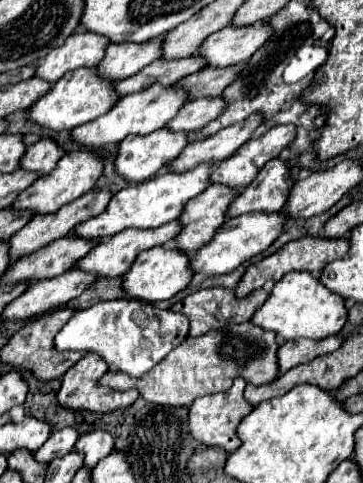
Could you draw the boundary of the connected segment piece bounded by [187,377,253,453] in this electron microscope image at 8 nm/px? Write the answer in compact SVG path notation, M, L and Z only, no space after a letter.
M237 377L233 381L233 385L229 387L229 391L219 393L219 395L207 395L197 399L191 407L189 407L189 415L187 415L187 425L189 425L189 433L193 435L195 441L207 445L207 447L221 447L227 453L235 451L239 447L239 439L235 437L235 427L239 425L239 421L251 413L251 405L243 399L243 389L245 389L245 381L241 377Z

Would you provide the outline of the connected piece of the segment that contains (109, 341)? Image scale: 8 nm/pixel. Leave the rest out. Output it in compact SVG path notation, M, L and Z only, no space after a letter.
M115 299L101 301L89 309L77 311L55 335L55 349L97 353L109 365L109 371L121 371L131 377L141 377L153 365L157 365L171 349L183 343L185 337L185 315L157 309L151 303L139 303L137 299Z

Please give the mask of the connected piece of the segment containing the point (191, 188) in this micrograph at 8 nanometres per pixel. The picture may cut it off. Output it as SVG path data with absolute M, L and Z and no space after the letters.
M199 165L187 173L161 173L155 179L147 179L139 185L129 185L115 193L107 205L107 209L101 215L95 215L83 223L79 223L71 233L81 239L103 239L111 237L115 233L121 233L125 229L153 229L161 227L169 221L175 221L183 209L183 205L207 189L209 175L213 165Z

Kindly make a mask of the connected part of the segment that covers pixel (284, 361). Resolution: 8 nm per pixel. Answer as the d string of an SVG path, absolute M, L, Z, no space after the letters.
M335 335L331 339L321 339L319 343L315 343L313 339L295 339L291 343L283 343L277 351L279 375L287 373L291 367L299 363L307 363L307 361L313 361L315 357L333 353L335 349L341 347L341 343L343 343L341 335Z

